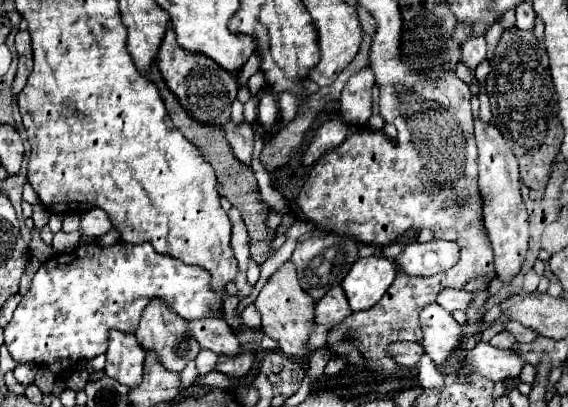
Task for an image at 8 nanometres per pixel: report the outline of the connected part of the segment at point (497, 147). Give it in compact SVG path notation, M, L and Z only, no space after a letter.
M476 120L476 146L478 146L478 186L484 198L484 226L494 248L496 276L502 284L508 284L518 272L528 252L528 214L520 198L518 160L498 128Z

